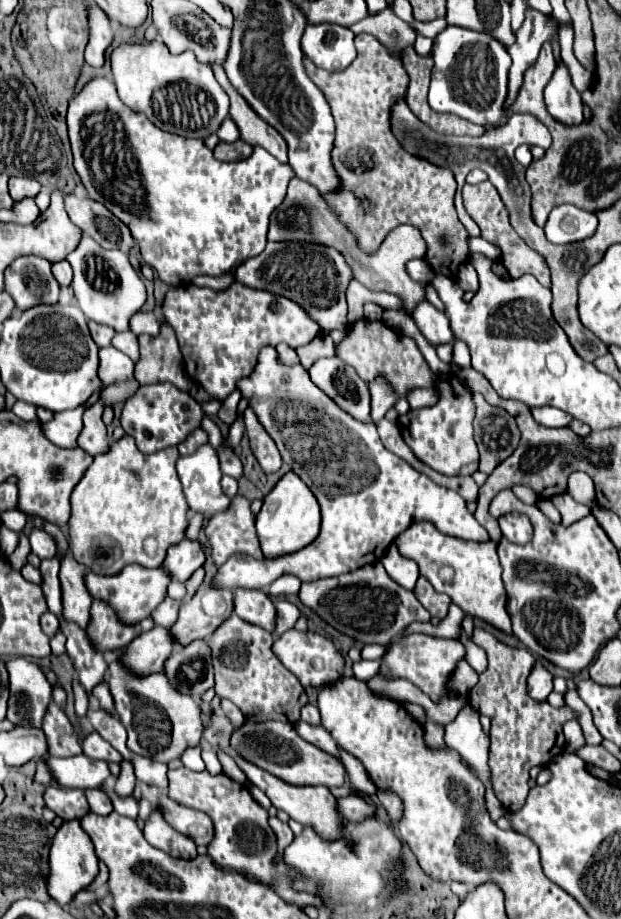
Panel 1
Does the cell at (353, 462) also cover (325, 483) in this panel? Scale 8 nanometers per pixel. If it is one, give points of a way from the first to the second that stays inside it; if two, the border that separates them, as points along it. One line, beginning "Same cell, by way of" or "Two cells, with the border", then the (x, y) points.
Same cell, by way of (337, 466)

